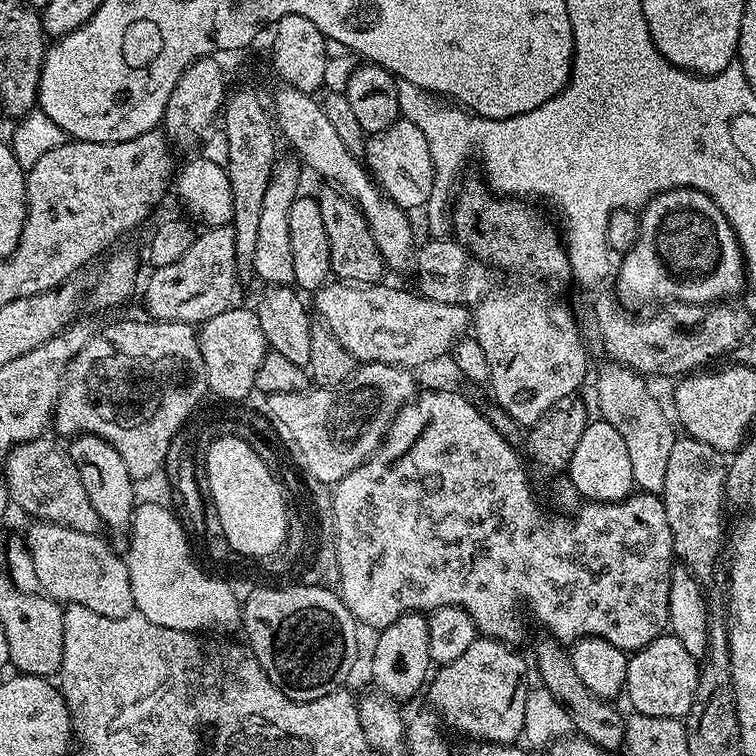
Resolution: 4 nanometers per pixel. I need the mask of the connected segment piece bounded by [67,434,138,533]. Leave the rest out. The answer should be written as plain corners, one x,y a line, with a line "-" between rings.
80,434
75,437
73,444
69,443
67,449
74,458
74,466
82,474
82,486
86,486
86,494
90,497
90,503
98,512
98,518
105,529
112,532
129,531
132,514
138,507
136,500
136,488
130,470
126,470
126,462
122,462
122,454
97,436

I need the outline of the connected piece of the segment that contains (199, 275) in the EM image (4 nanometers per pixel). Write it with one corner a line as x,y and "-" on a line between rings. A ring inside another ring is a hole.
229,226
210,228
201,233
193,239
190,250
186,250
178,262
151,273
153,276
144,288
144,304
148,307
147,315
153,321
173,320
179,324
199,326
205,320
214,318
214,314
222,314
233,307
232,295
236,292
238,281
234,230

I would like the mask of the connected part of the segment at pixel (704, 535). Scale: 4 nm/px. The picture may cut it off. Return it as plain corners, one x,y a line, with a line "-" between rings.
685,435
677,438
667,459
665,488
662,493
666,522
670,522
672,535
672,551
675,559
695,580
707,582
715,574
715,564
722,560
722,549
726,544
726,524
720,521
720,503
726,500
726,456
714,450
714,446
706,446
706,442
698,442
693,436

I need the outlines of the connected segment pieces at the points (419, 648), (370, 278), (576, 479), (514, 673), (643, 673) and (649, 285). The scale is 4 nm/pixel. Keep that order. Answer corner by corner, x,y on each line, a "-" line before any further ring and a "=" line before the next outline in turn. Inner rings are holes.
407,612
398,622
379,629
376,645
372,648
372,680
379,691
393,701
408,700
421,695
433,667
430,658
428,617
419,612
-
425,679
425,680
424,680
-
421,687
421,688
420,688
=
328,186
324,193
319,193
322,222
326,226
326,238
330,238
331,275
337,281
361,286
375,286
385,279
386,265
374,242
374,234
360,213
355,202
349,200
343,192
=
601,418
589,421
583,430
566,472
575,491
582,494
583,499
595,503
619,503
631,495
635,485
632,463
622,434
=
477,638
454,662
443,665
440,672
431,677
426,688
428,700
432,708
453,728
464,736
469,736
472,742
483,742
485,744
510,744
515,745
521,739
524,730
524,719
526,718
526,698
530,691
528,684
528,672
530,676
530,664
516,653
515,647
502,644
499,640
=
665,634
628,656
624,692
632,703
632,712
641,712
654,718
679,720
687,717
696,697
699,681
697,657
690,655
676,636
=
671,188
669,192
657,192
644,205
638,216
640,234
629,252
623,253
620,273
616,276
616,292
619,301
630,310
640,310
643,304
660,306
665,302
681,304
714,304
736,298
746,284
744,253
736,241
736,231
718,210
712,197
693,188

